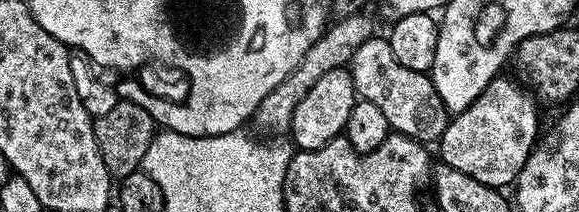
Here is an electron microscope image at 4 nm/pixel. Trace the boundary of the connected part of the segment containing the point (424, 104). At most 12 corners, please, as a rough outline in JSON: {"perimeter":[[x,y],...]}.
{"perimeter":[[388,38],[355,49],[358,96],[396,134],[440,140],[451,112],[426,72]]}

